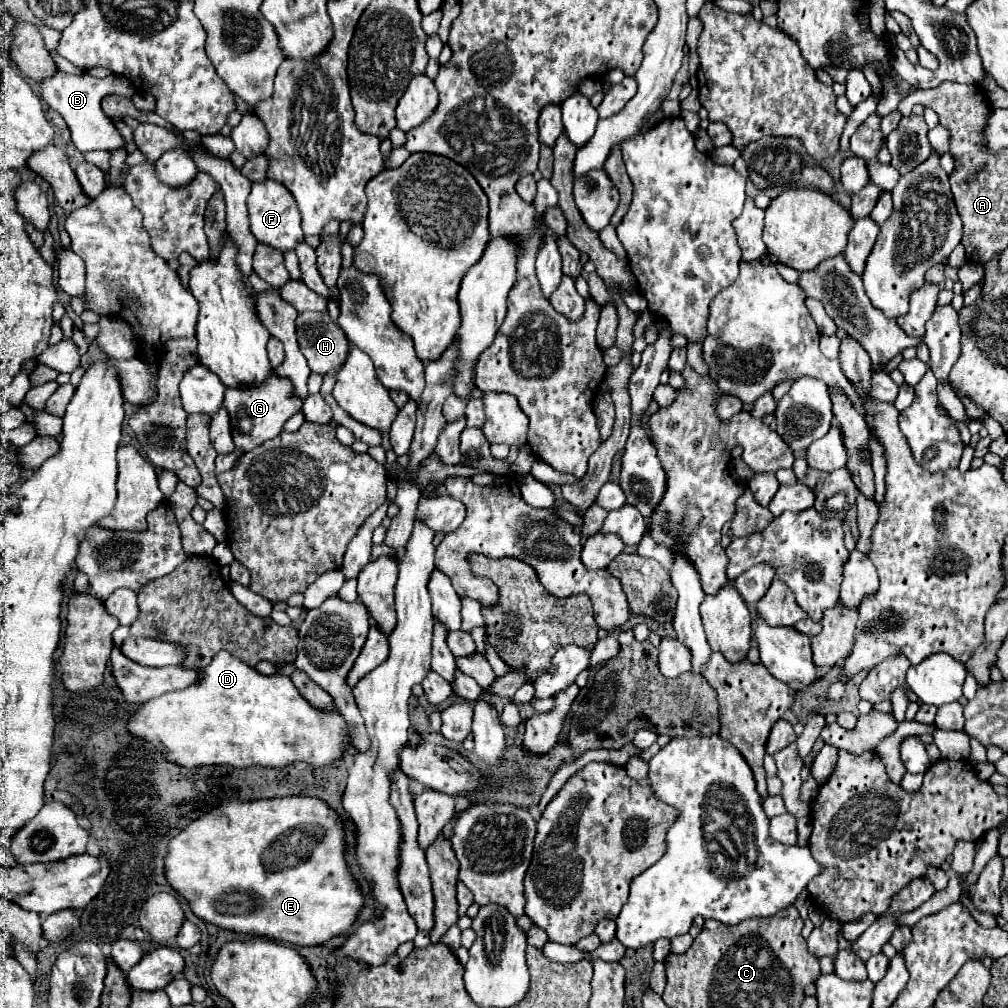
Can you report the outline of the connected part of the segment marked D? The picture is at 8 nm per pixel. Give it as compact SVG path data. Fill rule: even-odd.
M218 651L214 657L212 657L212 663L204 669L202 677L192 685L192 687L186 687L184 691L170 691L168 695L160 695L156 699L150 699L146 703L142 703L138 707L138 711L130 717L128 721L128 731L150 743L154 749L158 749L166 761L170 763L176 763L176 765L182 765L182 767L200 767L200 765L230 765L230 767L250 767L250 765L262 765L262 767L286 767L294 761L304 761L308 765L314 765L314 767L322 767L322 765L330 765L332 761L336 759L342 759L342 753L344 753L344 745L350 741L350 733L348 733L348 723L344 721L344 717L340 715L340 711L334 707L330 711L320 711L320 709L314 709L310 703L304 701L304 697L296 691L294 683L290 681L290 677L286 675L280 675L280 673L274 673L272 677L264 677L260 675L256 669L248 667L244 661L240 661L238 657L230 655L228 651Z

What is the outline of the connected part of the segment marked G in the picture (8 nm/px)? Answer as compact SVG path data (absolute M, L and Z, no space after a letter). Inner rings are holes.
M274 373L266 383L258 387L226 389L224 407L230 415L230 431L232 431L236 449L242 453L248 453L254 447L262 445L264 441L274 439L282 431L284 423L302 409L302 403L298 397L294 397L292 383L288 383L288 379L278 379Z

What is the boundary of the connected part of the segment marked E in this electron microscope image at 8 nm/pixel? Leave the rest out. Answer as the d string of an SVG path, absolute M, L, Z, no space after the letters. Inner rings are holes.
M318 797L226 801L200 815L168 843L164 867L168 883L188 901L198 919L278 943L322 945L348 931L364 905L364 897L344 861L344 829L340 819Z

